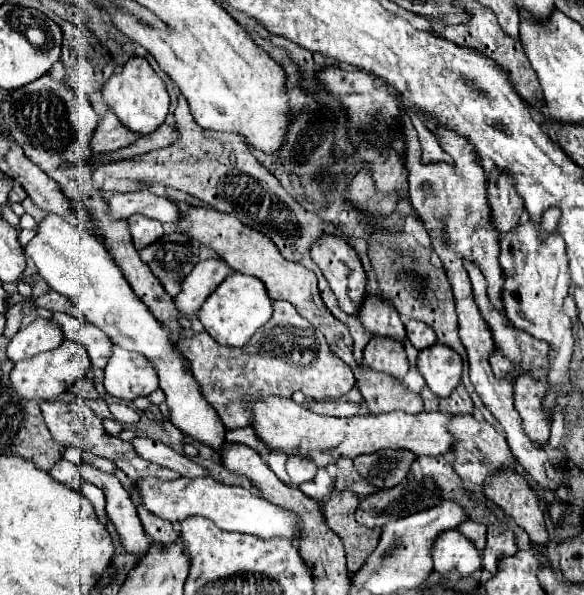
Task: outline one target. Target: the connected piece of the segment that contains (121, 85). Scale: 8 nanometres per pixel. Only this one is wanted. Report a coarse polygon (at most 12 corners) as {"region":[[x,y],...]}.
{"region":[[137,56],[105,82],[103,98],[143,136],[169,114],[163,80]]}

